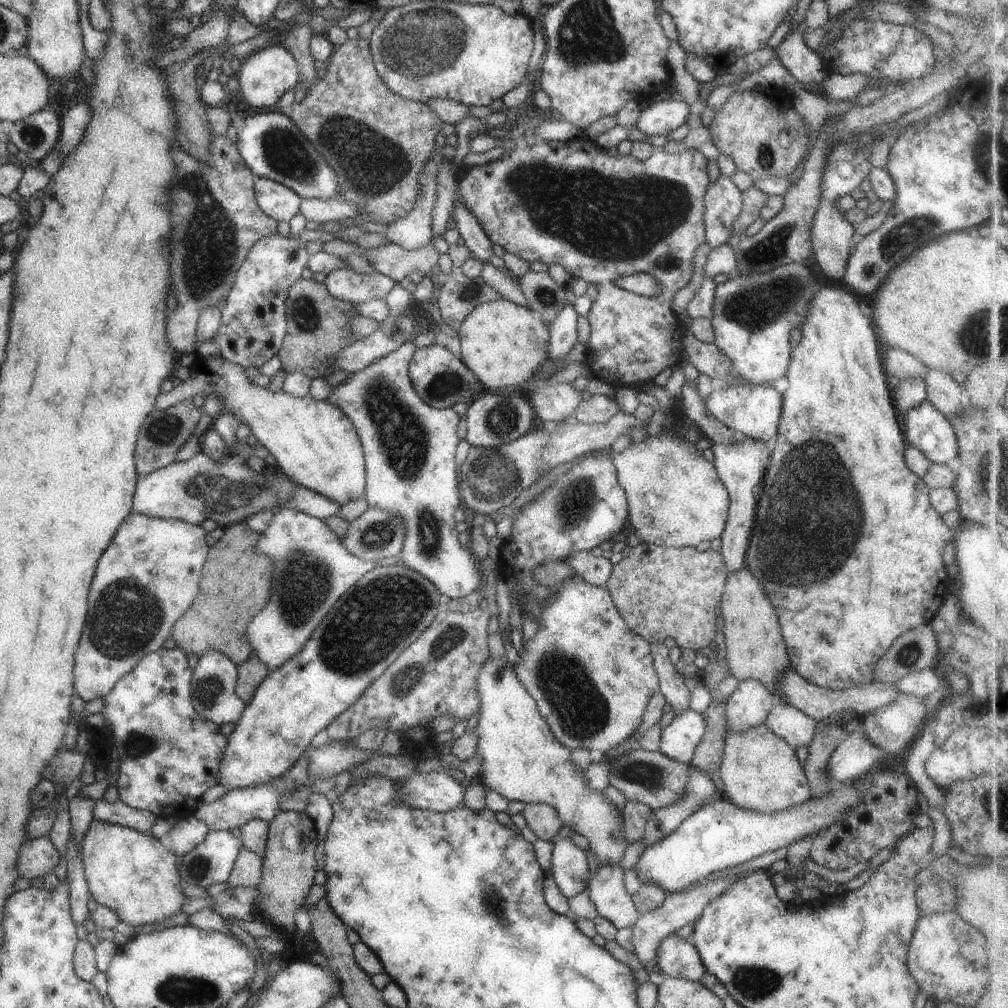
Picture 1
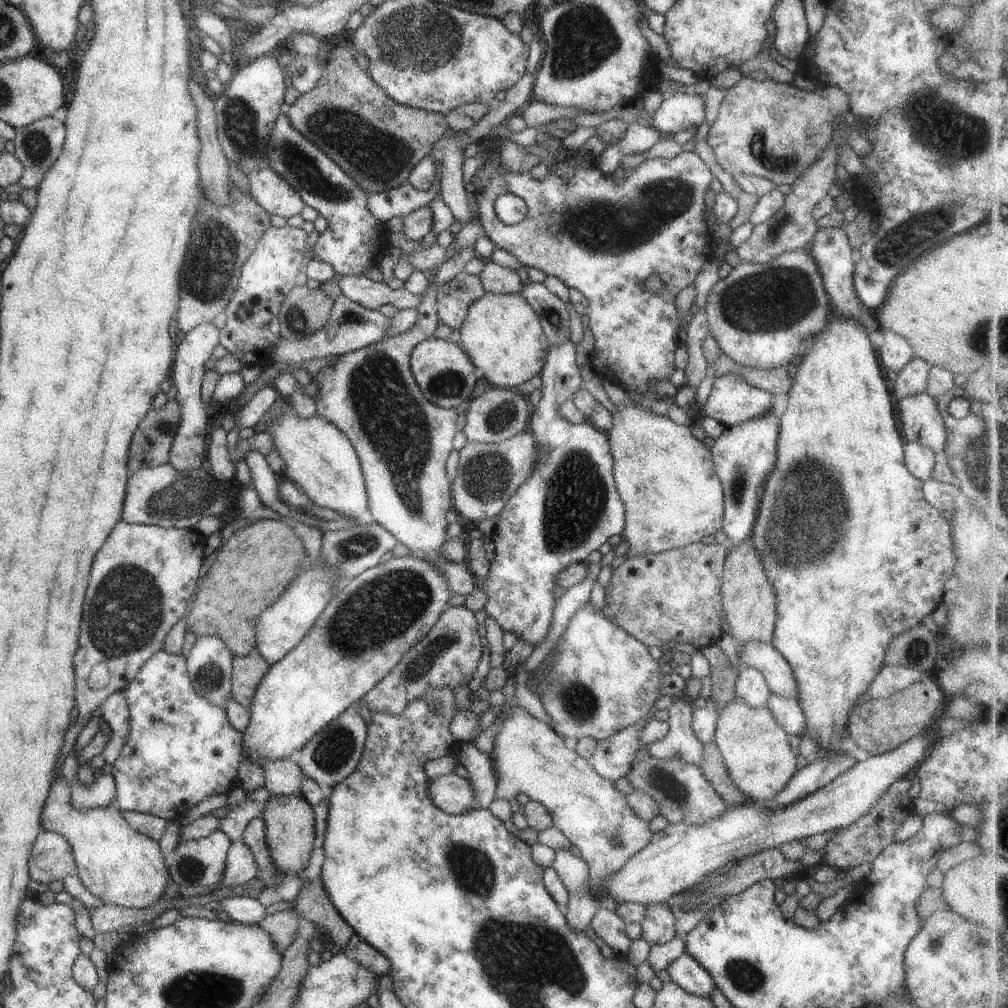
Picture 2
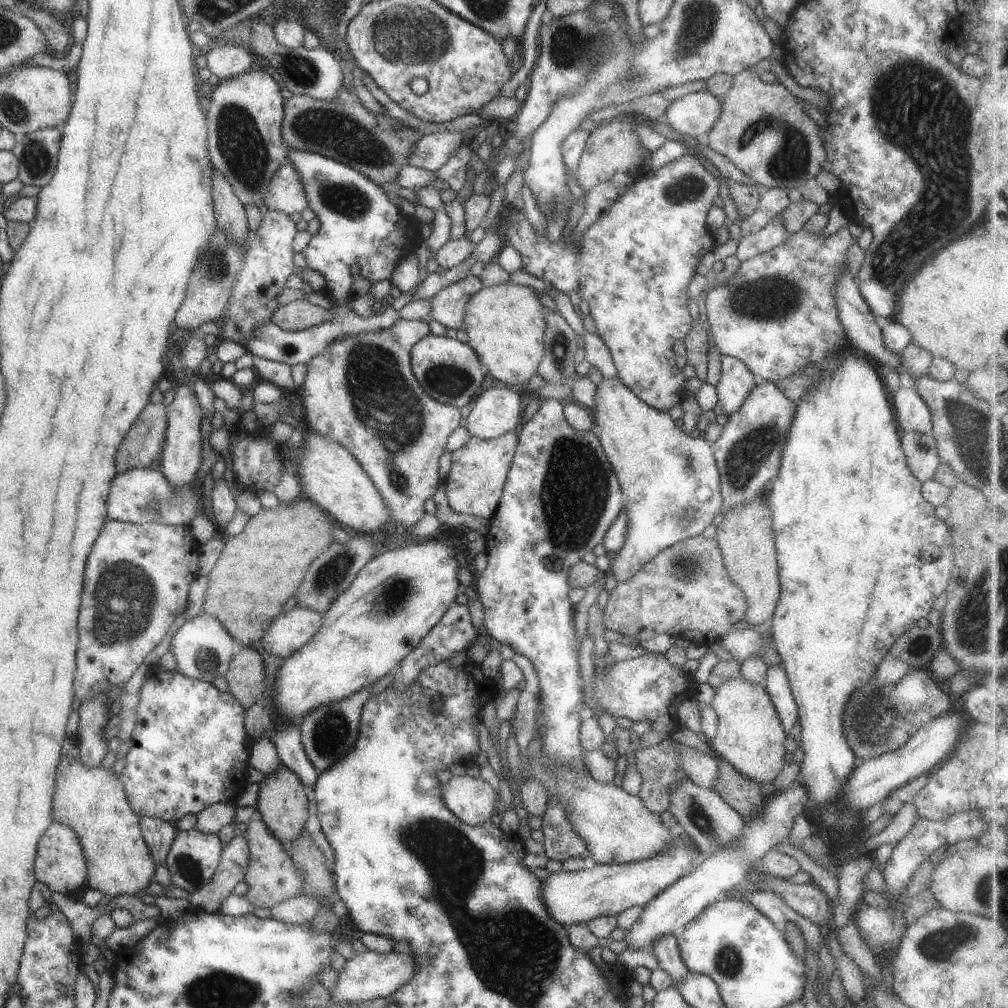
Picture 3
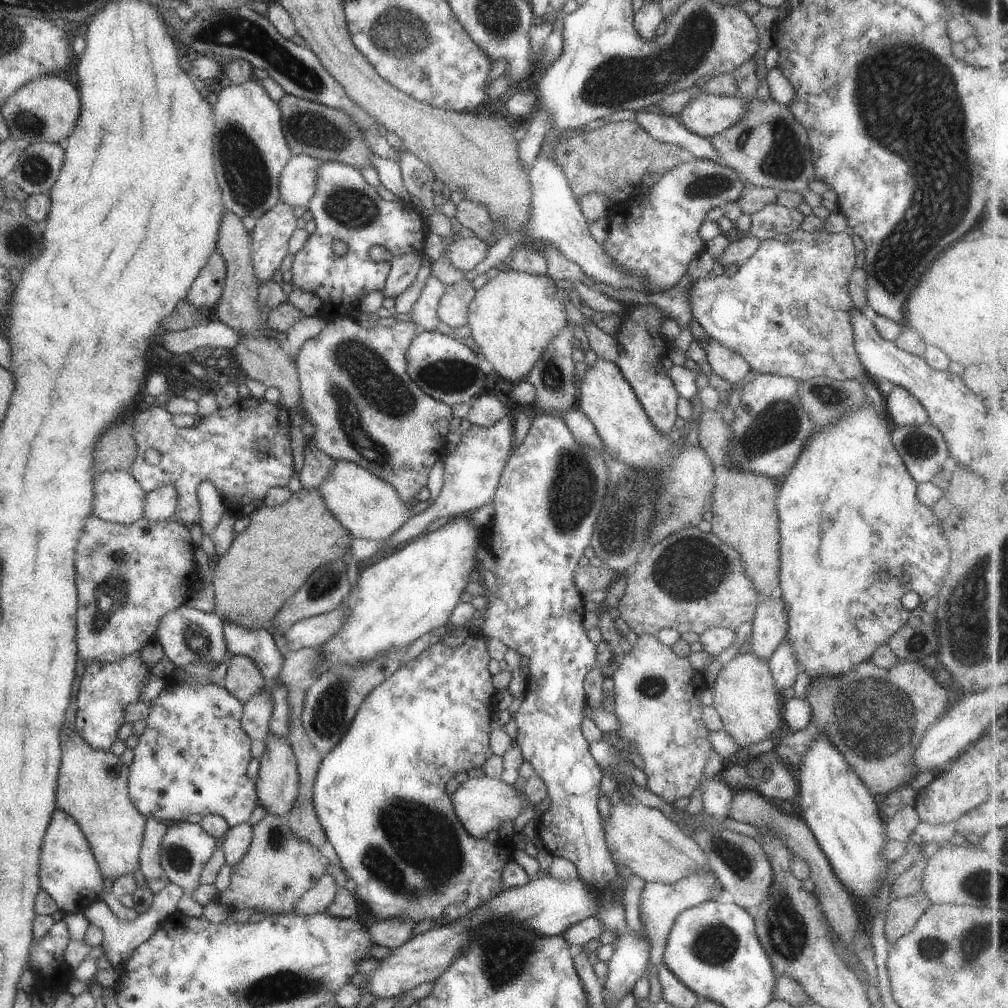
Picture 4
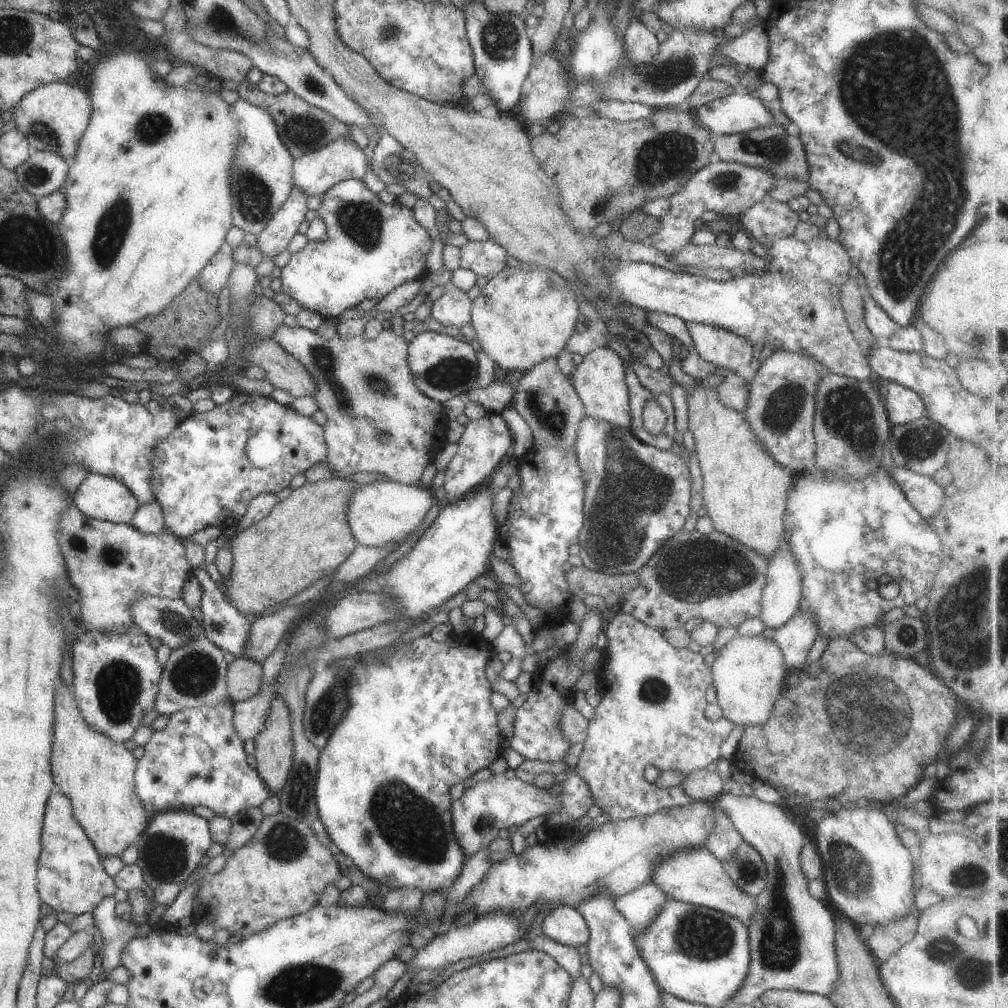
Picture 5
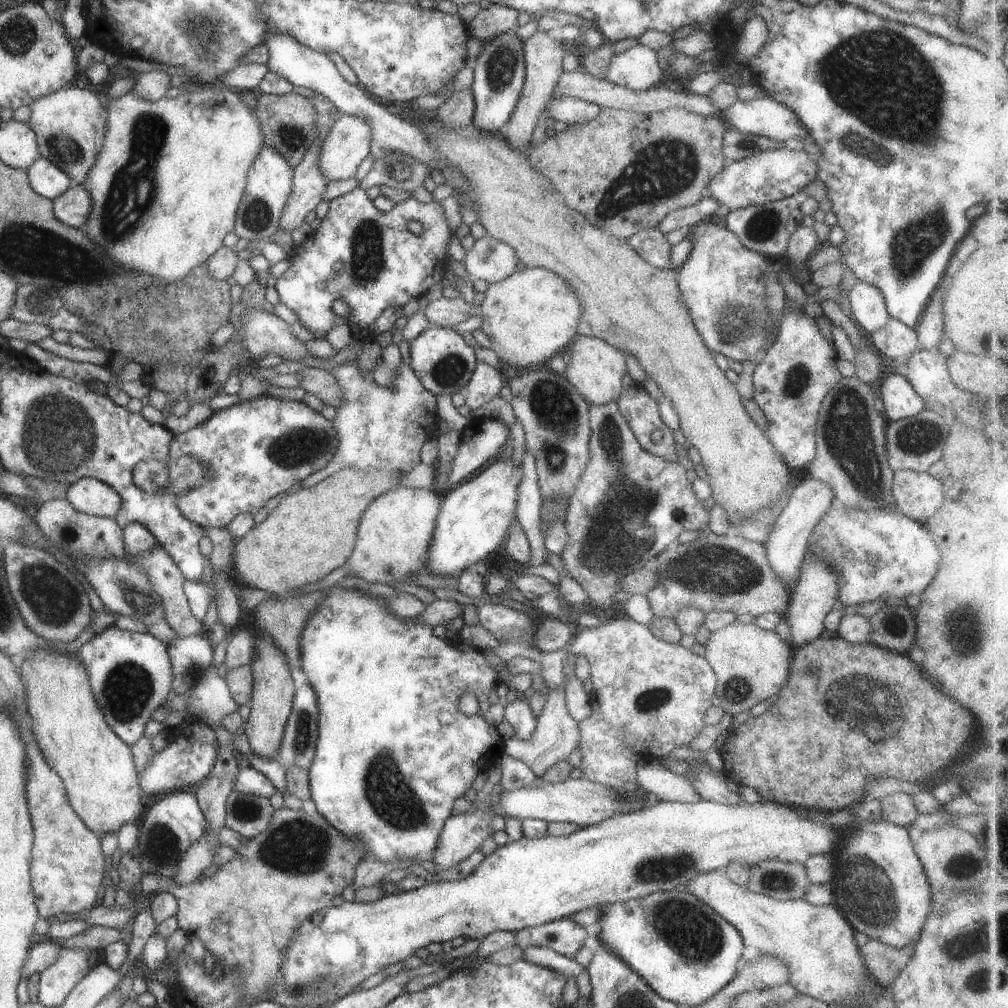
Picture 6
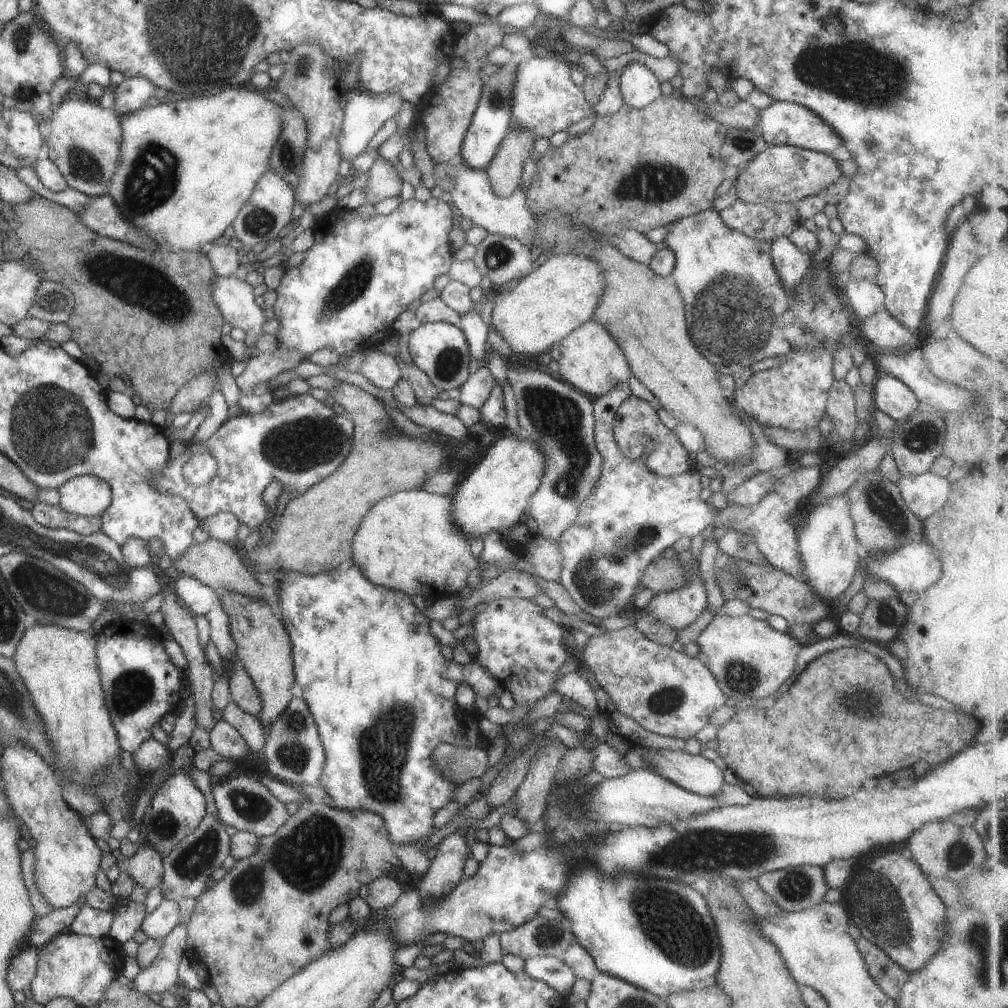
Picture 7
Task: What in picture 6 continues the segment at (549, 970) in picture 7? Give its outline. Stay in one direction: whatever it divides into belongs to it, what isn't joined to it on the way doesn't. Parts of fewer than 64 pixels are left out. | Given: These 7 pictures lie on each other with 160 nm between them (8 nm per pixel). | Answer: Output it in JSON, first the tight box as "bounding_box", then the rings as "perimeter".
{"bounding_box":[522,946,583,978],"perimeter":[[[528,946],[523,950],[522,958],[527,962],[562,974],[565,978],[576,977],[583,970],[582,966],[573,959],[557,954],[547,947]]]}

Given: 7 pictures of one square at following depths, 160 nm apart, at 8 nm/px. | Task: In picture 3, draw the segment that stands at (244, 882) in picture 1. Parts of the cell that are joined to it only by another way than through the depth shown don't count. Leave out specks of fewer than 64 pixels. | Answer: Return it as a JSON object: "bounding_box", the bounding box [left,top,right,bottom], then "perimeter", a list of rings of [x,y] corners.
{"bounding_box":[187,832,248,912],"perimeter":[[[238,832],[221,849],[219,862],[207,884],[190,893],[187,900],[190,909],[218,912],[219,903],[242,880],[247,861],[248,844],[242,833]]]}

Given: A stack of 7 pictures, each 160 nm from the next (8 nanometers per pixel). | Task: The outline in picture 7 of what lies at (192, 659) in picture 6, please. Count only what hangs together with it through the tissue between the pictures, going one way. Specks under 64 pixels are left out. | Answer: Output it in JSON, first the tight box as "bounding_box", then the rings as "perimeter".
{"bounding_box":[223,700,268,752],"perimeter":[[[230,700],[223,710],[223,720],[237,730],[251,752],[261,752],[268,728],[257,722],[257,718],[243,712]]]}

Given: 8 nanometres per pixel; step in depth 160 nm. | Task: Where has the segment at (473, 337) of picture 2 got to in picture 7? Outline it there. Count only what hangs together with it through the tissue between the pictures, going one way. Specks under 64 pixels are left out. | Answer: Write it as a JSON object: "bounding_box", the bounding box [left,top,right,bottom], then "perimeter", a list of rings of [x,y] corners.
{"bounding_box":[488,253,604,356],"perimeter":[[[567,253],[553,255],[518,281],[509,281],[511,288],[493,288],[488,298],[493,302],[489,328],[508,345],[513,356],[539,356],[544,350],[564,339],[574,328],[591,318],[599,304],[604,280],[599,265],[585,255]]]}

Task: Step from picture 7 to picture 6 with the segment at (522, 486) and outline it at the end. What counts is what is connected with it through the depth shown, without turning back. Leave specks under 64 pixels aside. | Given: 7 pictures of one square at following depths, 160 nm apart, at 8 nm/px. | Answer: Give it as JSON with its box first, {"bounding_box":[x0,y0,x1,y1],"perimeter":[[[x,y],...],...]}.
{"bounding_box":[427,455,522,577],"perimeter":[[[502,455],[499,457],[473,478],[469,478],[464,483],[458,484],[455,488],[442,494],[440,509],[435,519],[434,531],[427,551],[427,573],[455,577],[473,563],[486,559],[491,552],[498,551],[508,528],[515,521],[515,499],[518,495],[518,484],[522,477],[520,466],[517,466],[511,458],[503,459]]]}

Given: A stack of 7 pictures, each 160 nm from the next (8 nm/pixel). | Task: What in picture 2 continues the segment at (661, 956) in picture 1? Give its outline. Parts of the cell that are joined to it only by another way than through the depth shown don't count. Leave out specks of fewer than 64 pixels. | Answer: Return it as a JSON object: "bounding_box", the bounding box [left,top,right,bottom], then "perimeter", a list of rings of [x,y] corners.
{"bounding_box":[665,952,716,998],"perimeter":[[[685,952],[670,962],[665,970],[672,983],[695,996],[709,998],[716,987],[707,972]]]}

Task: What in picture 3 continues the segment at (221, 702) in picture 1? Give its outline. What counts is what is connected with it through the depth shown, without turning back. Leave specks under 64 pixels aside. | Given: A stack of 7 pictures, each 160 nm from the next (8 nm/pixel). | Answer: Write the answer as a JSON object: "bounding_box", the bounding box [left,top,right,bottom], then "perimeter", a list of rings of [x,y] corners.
{"bounding_box":[170,613,241,683],"perimeter":[[[198,613],[193,619],[183,621],[179,630],[170,639],[170,650],[175,657],[176,670],[189,678],[211,683],[214,678],[224,676],[230,658],[241,648],[212,616]]]}

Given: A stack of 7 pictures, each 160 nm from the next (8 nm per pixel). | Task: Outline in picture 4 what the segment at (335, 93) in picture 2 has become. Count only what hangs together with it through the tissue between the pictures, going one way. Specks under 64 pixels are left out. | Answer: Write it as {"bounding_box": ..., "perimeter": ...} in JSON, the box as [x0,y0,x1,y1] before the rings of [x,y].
{"bounding_box":[276,95,370,169],"perimeter":[[[285,95],[276,102],[280,112],[283,138],[292,155],[312,156],[322,161],[337,161],[359,169],[370,165],[370,148],[361,129],[343,111],[320,105],[313,101]]]}

